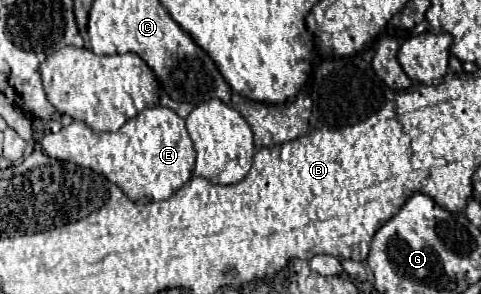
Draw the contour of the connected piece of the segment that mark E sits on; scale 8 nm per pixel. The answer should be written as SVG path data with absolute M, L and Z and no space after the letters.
M162 105L140 111L116 133L98 133L82 121L72 121L56 133L48 133L42 139L42 149L52 159L70 161L104 175L136 203L168 199L192 177L196 161L196 151L184 127L184 119Z

